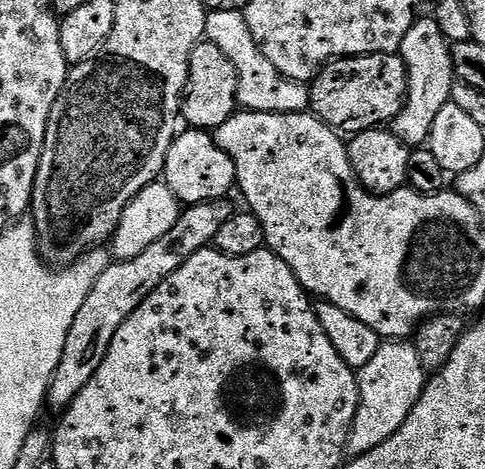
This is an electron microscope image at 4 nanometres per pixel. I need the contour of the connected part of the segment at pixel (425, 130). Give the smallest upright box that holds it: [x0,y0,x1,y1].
[392,16,456,147]

